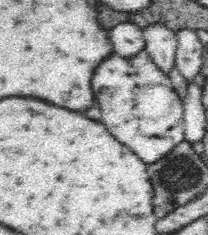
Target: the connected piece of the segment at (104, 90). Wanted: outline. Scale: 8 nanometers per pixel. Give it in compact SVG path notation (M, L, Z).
M146 47L129 56L113 51L103 57L94 68L91 86L105 126L147 164L159 160L186 140L184 98L173 89L169 72L155 63Z

